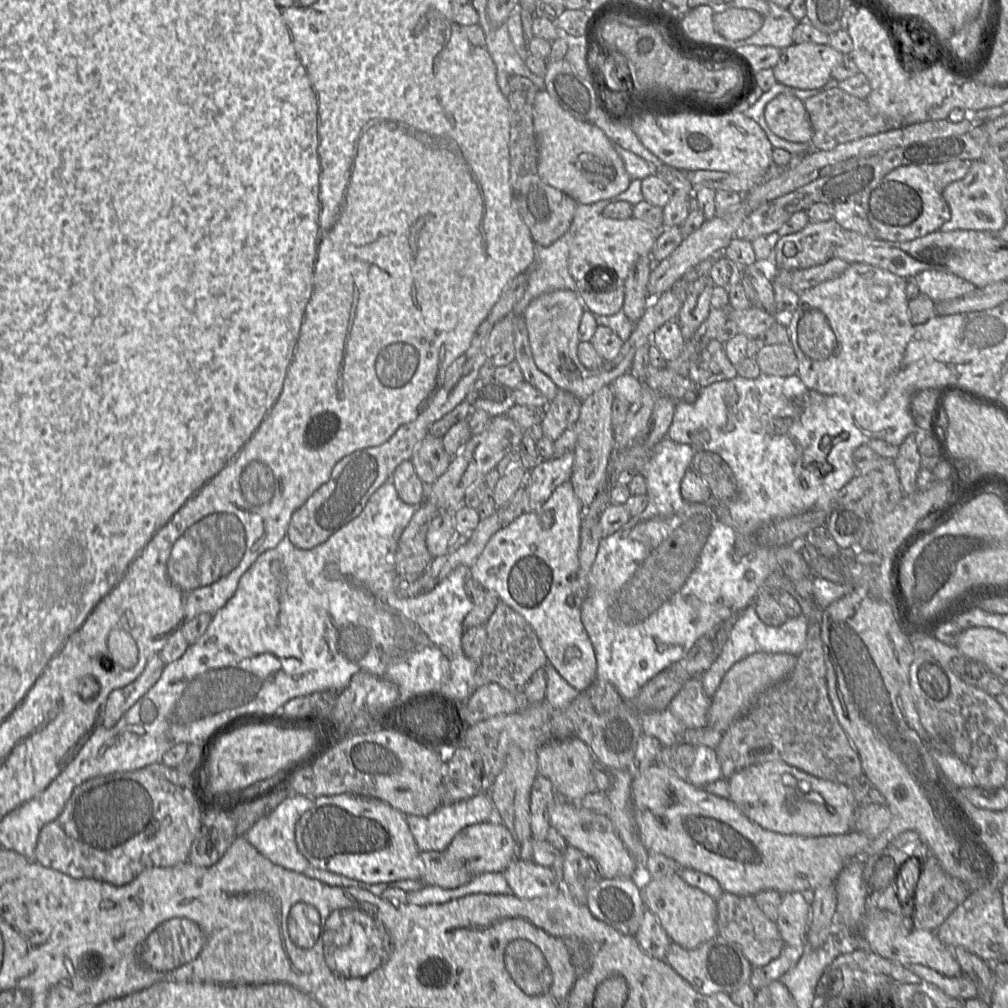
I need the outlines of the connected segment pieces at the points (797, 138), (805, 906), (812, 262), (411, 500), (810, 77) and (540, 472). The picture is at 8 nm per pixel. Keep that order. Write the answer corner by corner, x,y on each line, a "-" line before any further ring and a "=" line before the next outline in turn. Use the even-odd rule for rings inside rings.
782,93
765,107
764,117
770,130
780,138
796,143
808,143
812,126
804,103
793,94
=
800,892
781,895
775,921
780,935
785,944
805,944
810,918
809,895
=
830,219
809,222
799,232
781,236
772,248
772,264
776,268
793,271
826,263
833,257
836,245
841,243
842,227
-
787,243
796,246
796,254
786,257
783,249
=
409,459
402,461
392,474
391,480
399,497
406,503
419,506
425,500
425,485
417,476
=
793,43
781,50
773,73
777,82
803,90
821,88
831,79
833,68
844,54
829,44
=
567,452
560,457
544,460
529,471
528,512
539,509
559,485
570,480
573,463
574,453

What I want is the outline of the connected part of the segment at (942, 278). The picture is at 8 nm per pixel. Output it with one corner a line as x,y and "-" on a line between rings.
926,270
914,278
920,293
928,296
934,303
961,297
975,289
975,286
965,279
943,271

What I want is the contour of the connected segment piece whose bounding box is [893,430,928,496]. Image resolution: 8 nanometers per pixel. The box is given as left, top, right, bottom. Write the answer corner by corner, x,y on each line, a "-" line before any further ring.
918,430
909,434
899,446
898,455
893,460
904,496
917,491
917,476
921,469
918,447
923,435
928,434
921,434

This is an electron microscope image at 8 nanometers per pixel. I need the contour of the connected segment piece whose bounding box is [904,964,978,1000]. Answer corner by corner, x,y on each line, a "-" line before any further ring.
922,964
904,965
924,980
936,985
948,996
955,999
971,999
978,996
977,987
966,974
946,976

